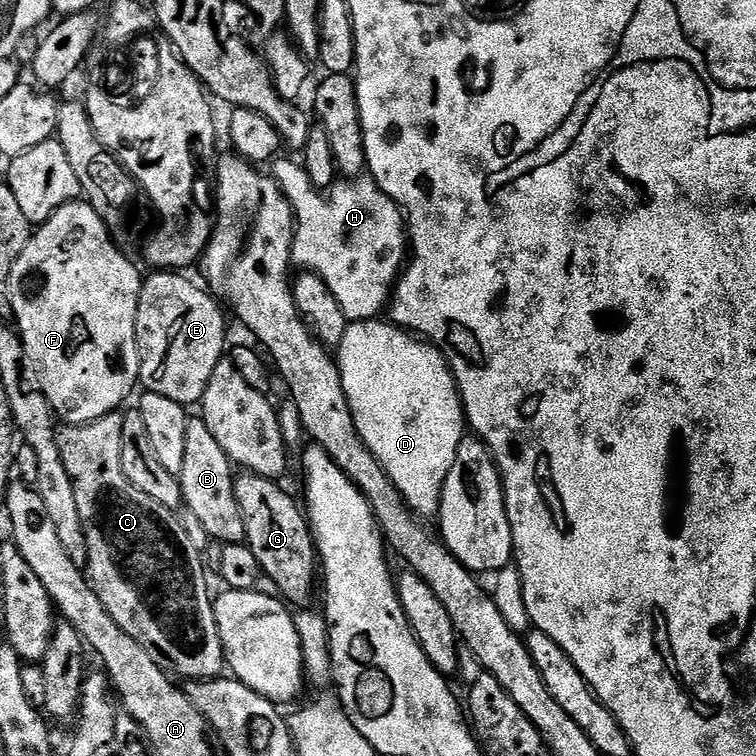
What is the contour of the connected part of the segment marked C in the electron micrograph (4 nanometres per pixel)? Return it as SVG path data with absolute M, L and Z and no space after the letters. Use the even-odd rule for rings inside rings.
M117 410L110 418L89 424L70 424L72 432L56 433L62 465L74 486L78 514L82 518L88 547L86 575L102 605L118 624L145 648L146 653L173 677L185 676L185 681L215 680L225 671L224 647L216 621L213 593L208 593L204 564L200 552L192 545L188 532L176 521L176 512L166 510L150 494L142 494L126 478L122 466L122 442L126 416Z

